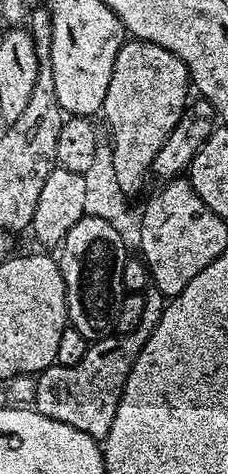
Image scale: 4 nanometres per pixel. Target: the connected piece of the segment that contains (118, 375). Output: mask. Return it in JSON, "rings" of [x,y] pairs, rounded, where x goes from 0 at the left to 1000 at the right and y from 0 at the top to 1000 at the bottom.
{"rings":[[[658,601],[636,608],[627,620],[636,627],[627,635],[627,677],[610,677],[610,686],[592,686],[592,694],[575,703],[395,722],[382,745],[364,745],[364,755],[333,770],[237,770],[158,793],[162,819],[145,825],[140,850],[158,867],[189,871],[189,880],[276,888],[276,897],[311,897],[311,905],[346,905],[417,928],[456,930],[487,905],[487,888],[504,888],[504,863],[522,863],[539,812],[627,736],[627,728],[645,728],[680,686],[697,686],[697,677],[724,658],[732,631],[728,624],[697,618],[689,605]]]}

